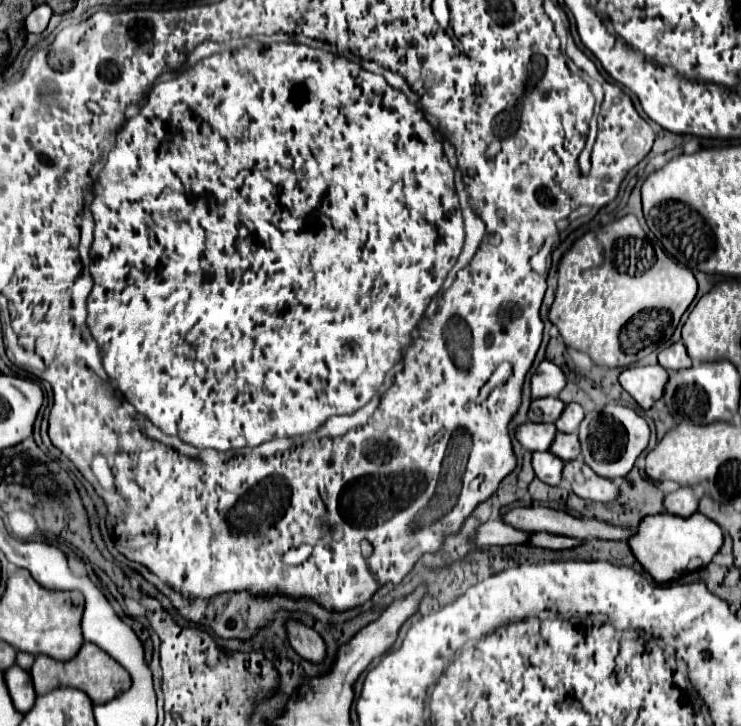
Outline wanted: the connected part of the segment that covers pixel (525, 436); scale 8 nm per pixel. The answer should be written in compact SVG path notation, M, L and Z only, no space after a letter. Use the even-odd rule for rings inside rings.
M526 422L516 428L516 440L522 444L522 448L536 452L536 450L548 450L552 440L556 436L554 424L536 424Z

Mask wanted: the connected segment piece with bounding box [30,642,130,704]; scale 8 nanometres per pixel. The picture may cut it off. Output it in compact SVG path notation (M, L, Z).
M84 642L80 652L68 662L56 662L50 656L36 656L36 662L34 662L30 674L32 674L32 682L34 682L38 696L52 692L52 688L72 686L72 688L86 692L94 704L106 704L108 700L116 698L118 694L122 694L130 688L130 674L112 656L108 656L104 650L100 650L92 642Z

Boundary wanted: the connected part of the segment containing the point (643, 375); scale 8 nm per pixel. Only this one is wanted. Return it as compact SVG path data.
M656 364L656 366L642 366L642 368L626 368L620 374L622 388L644 408L650 410L650 406L662 398L664 386L668 382L668 372Z

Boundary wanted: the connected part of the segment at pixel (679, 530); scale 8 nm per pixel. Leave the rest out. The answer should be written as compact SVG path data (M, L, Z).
M664 512L656 516L646 516L638 524L636 532L628 538L628 546L634 558L656 582L668 582L684 572L708 566L712 556L720 550L722 538L724 536L720 526L700 512L694 512L688 518L680 518Z

